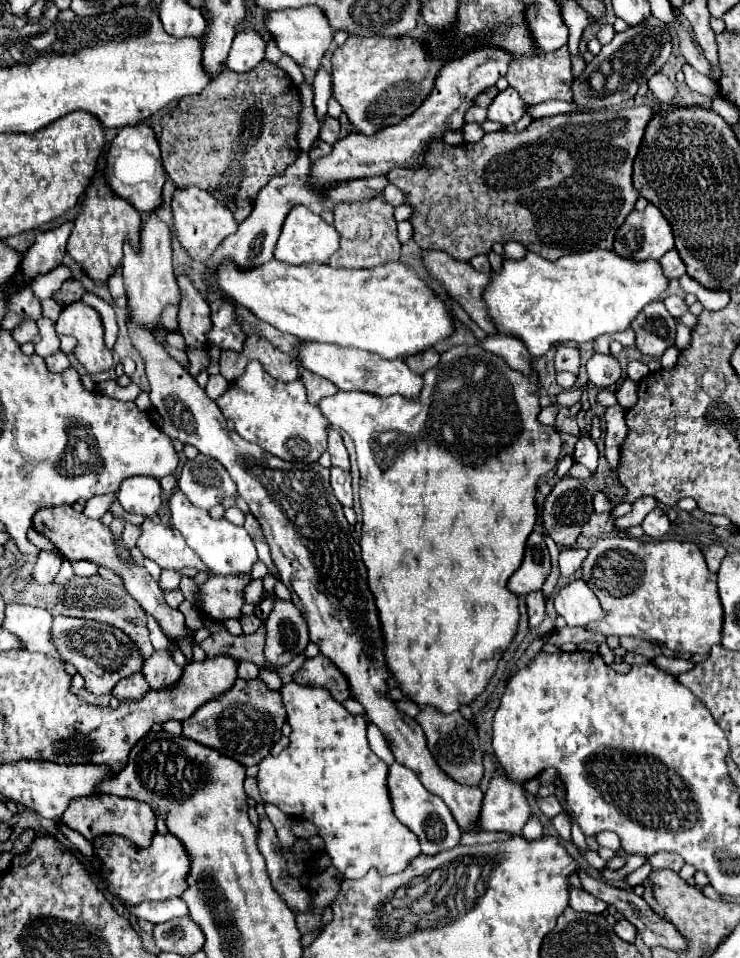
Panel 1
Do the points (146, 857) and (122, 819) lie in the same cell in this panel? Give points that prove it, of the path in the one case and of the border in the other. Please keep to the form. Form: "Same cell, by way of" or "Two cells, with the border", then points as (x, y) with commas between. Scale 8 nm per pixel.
Two cells, with the border (91, 841), (91, 839), (97, 838), (102, 834), (119, 834), (124, 836), (124, 838), (129, 838), (138, 846), (148, 847), (156, 831)

